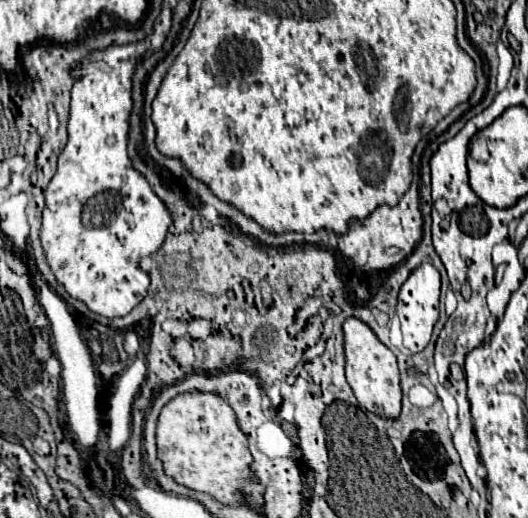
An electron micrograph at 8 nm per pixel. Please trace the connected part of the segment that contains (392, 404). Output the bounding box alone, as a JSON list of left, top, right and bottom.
[343,318,401,418]

